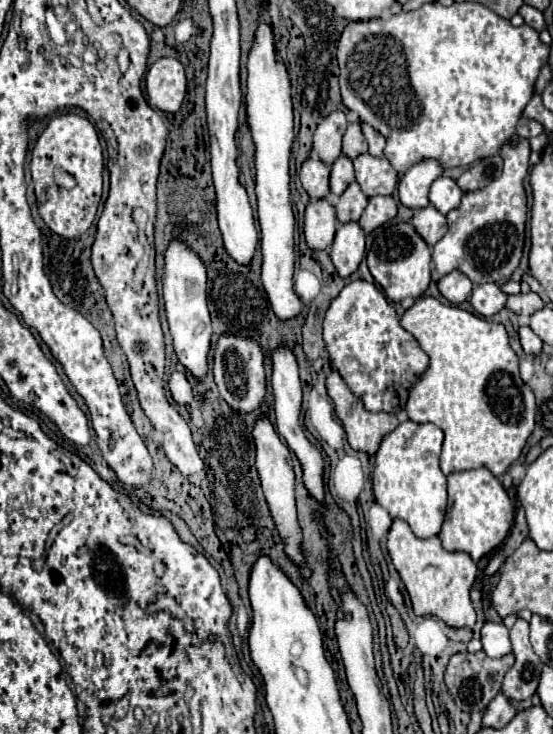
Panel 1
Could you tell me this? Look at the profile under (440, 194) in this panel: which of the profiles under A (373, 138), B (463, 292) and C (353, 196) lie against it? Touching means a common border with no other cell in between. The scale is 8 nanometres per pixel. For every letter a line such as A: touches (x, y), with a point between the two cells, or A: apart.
A: apart
B: apart
C: apart

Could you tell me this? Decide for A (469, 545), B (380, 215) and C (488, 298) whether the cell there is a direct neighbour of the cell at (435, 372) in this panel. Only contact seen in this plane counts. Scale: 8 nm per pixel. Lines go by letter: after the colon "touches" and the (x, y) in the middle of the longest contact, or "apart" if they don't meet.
A: touches (476, 468)
B: apart
C: touches (481, 316)

